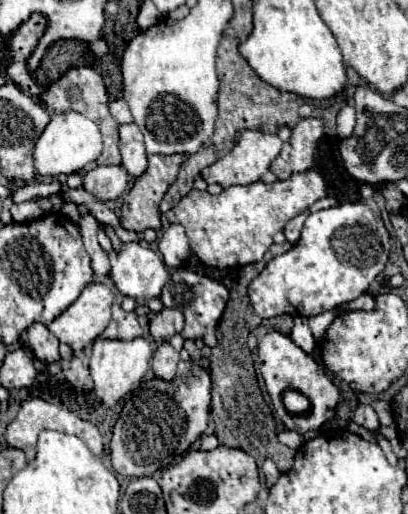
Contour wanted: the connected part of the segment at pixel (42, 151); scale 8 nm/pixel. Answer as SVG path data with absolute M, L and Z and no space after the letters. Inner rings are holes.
M67 111L61 115L51 117L49 125L45 127L45 131L41 133L39 141L35 143L33 149L33 159L35 159L35 169L39 175L51 175L57 177L61 173L69 175L81 167L85 167L87 163L95 161L101 155L101 133L95 121L87 119L85 115L77 113L77 111Z

